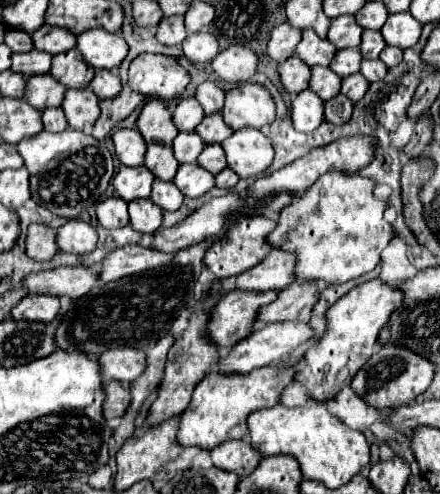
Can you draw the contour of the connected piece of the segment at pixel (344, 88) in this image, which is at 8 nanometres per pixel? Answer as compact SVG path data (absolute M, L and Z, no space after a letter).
M353 74L349 78L343 78L343 82L341 82L341 94L345 94L351 102L361 100L365 96L367 88L369 88L369 82L361 74Z

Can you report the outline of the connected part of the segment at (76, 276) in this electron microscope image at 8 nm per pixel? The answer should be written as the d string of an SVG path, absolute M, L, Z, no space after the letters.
M65 266L31 274L23 280L29 294L51 294L81 298L97 284L97 270L87 266Z

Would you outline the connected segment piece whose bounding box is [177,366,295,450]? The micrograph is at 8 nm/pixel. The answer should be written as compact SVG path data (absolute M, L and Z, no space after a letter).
M275 366L257 368L245 376L221 376L221 372L209 372L195 388L189 408L183 412L179 422L177 440L181 446L201 446L205 450L231 438L245 438L249 434L247 418L249 414L271 408L279 402L281 392L293 382L295 368L287 366L283 370Z

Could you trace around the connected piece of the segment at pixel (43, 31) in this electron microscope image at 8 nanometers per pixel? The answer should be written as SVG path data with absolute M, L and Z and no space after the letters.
M43 24L37 32L31 34L31 38L33 38L33 46L47 54L61 54L75 48L75 36L69 30L49 24Z

